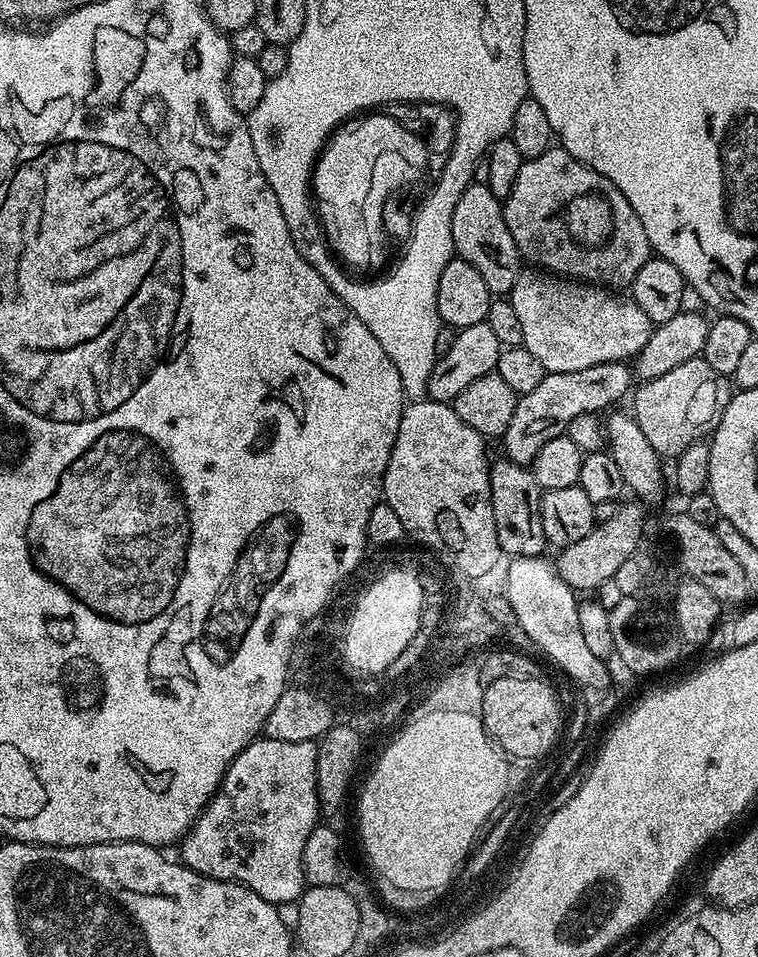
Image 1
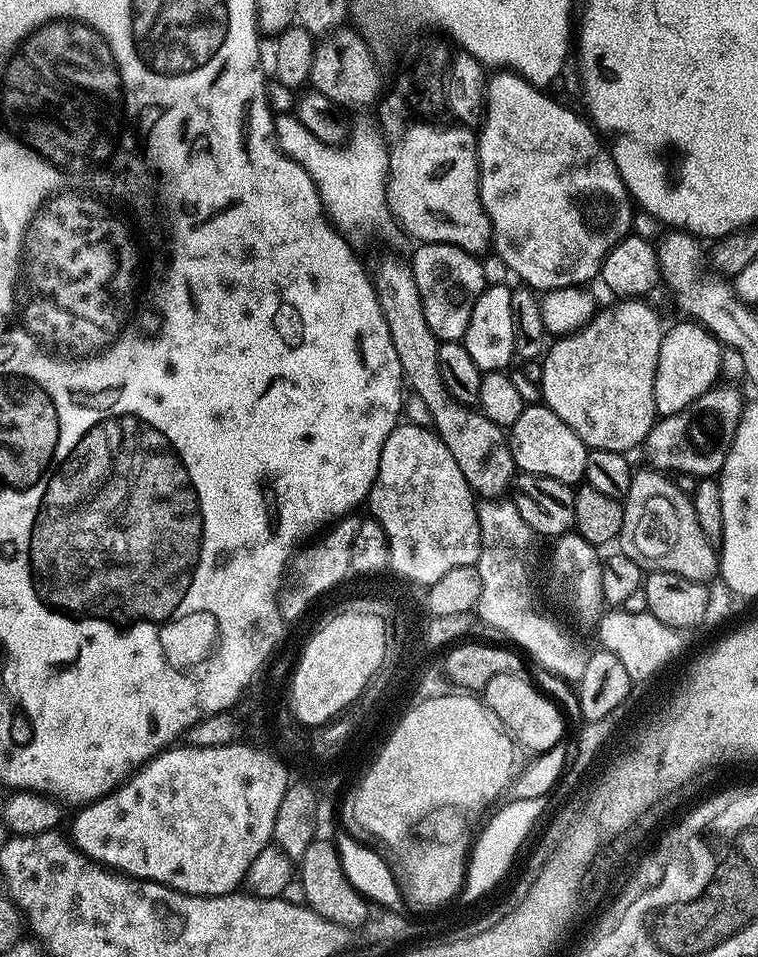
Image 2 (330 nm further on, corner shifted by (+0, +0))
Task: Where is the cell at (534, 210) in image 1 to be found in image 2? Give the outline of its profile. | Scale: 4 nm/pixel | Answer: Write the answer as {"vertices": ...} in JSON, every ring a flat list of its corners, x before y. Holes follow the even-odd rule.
{"vertices":[[496,70,487,77,484,90,484,115,478,128,476,153,480,159,480,201,490,218,492,227,491,247,496,248,500,260,517,276,517,281,523,282,527,287,537,290,551,290,553,288,575,288,587,285,587,280,595,281,600,274,600,267,606,254,618,241,632,232,632,217,634,204,628,194,627,186,616,169,612,160,611,151,600,145,601,137,597,129,583,115,571,112,564,104,559,104,555,95,549,94,544,88,535,88,532,83,513,70]]}

